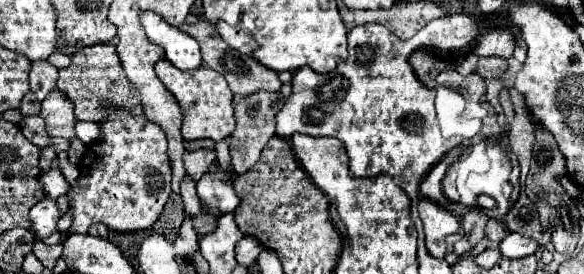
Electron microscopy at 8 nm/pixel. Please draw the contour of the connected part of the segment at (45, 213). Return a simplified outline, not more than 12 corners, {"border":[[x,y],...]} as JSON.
{"border":[[45,197],[31,207],[31,231],[49,237],[61,217],[57,201]]}

